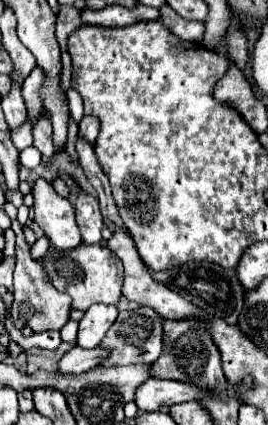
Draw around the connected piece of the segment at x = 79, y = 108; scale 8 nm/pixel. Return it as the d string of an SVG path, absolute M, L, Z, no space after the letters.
M69 89L67 91L67 101L69 101L69 111L71 111L73 119L79 123L81 117L83 117L83 99L81 99L81 95L75 89Z

